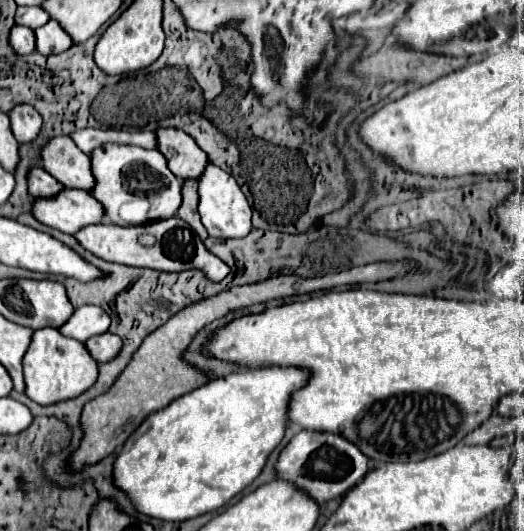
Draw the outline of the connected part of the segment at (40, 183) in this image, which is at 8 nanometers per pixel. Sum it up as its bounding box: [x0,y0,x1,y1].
[28,168,62,198]

